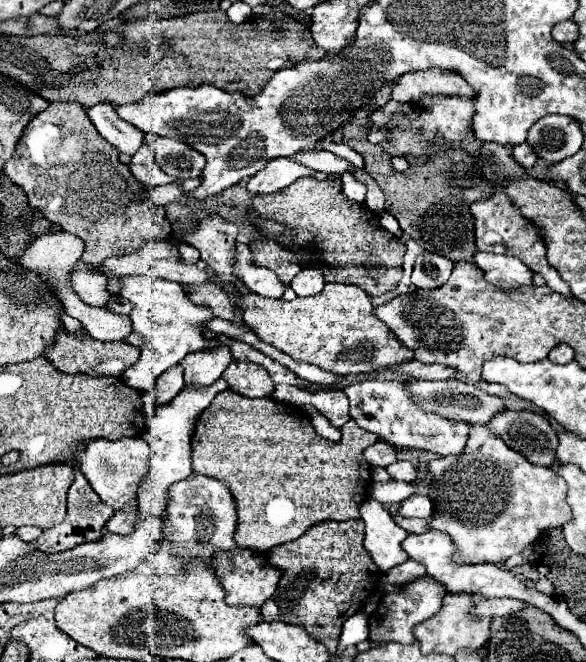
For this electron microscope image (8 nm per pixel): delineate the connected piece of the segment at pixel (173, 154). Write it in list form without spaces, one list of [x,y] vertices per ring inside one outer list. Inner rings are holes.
[[[156,137],[152,143],[152,149],[156,153],[156,161],[160,169],[178,181],[200,177],[200,171],[204,167],[204,157],[192,149],[190,145],[166,137]]]

